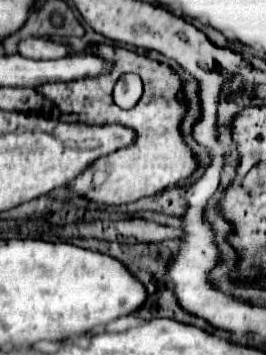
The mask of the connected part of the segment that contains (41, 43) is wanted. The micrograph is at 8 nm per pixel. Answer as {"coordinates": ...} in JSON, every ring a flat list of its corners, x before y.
{"coordinates":[[29,38,19,44,19,54,25,58,35,58,35,60,55,60,55,58,67,56,69,46,43,40,43,38]]}

